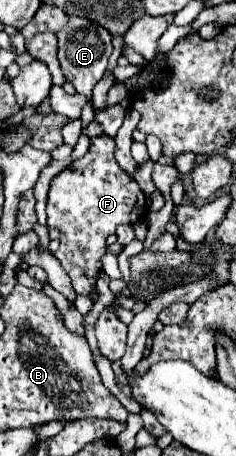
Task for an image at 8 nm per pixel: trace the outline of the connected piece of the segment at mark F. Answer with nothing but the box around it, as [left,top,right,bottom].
[48,134,148,296]

